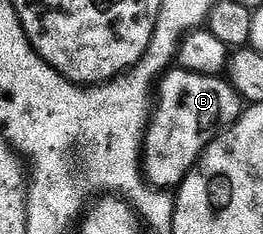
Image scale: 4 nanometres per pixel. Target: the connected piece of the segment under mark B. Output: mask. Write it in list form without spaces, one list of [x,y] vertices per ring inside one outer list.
[[[180,67],[166,72],[145,132],[143,168],[149,183],[159,189],[172,190],[174,185],[169,177],[185,178],[207,146],[219,133],[224,133],[235,124],[242,112],[241,96],[228,80],[189,73]]]

